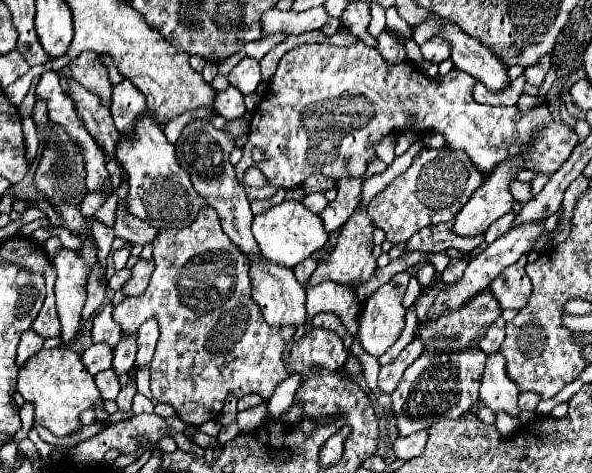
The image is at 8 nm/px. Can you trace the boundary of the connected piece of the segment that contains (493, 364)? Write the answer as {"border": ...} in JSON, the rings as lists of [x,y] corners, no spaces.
{"border":[[[492,352],[486,358],[486,368],[480,384],[480,400],[494,412],[504,410],[512,416],[520,414],[518,386],[506,374],[506,360],[500,352]]]}

